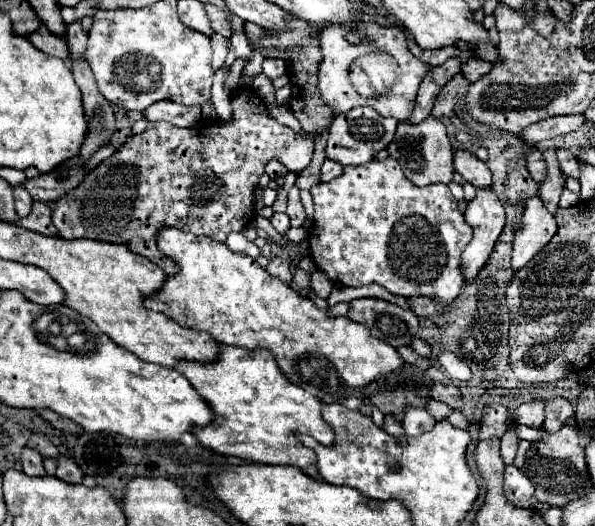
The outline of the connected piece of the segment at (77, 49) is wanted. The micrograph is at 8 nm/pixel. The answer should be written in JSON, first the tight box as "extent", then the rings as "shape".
{"extent":[66,23,88,59],"shape":[[[72,23],[66,29],[68,35],[68,45],[70,45],[70,53],[74,59],[82,59],[86,55],[86,47],[88,47],[88,35],[82,31],[80,23]]]}

